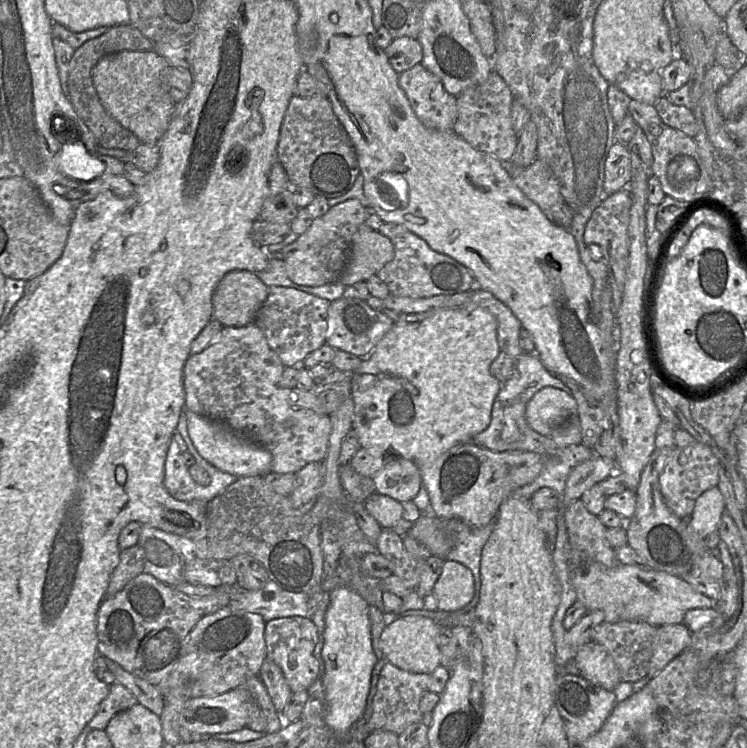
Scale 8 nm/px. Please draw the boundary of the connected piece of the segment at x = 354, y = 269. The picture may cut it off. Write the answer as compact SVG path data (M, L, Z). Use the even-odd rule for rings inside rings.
M365 223L353 236L349 261L337 281L345 286L366 282L394 257L391 240Z

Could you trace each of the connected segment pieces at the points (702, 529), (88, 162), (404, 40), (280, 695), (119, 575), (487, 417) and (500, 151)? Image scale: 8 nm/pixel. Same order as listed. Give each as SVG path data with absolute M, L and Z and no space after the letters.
M717 486L703 492L697 498L693 512L687 519L688 528L704 539L708 534L719 531L725 509L725 500Z
M78 138L62 143L56 156L56 165L63 174L78 181L91 181L105 171L99 155L88 151Z
M411 37L393 38L384 52L396 72L399 74L422 62L423 50L418 39Z
M266 658L261 666L259 677L263 681L276 710L282 714L292 695L282 669L271 659Z
M138 544L120 551L119 563L110 576L106 597L114 596L133 578L144 572L144 563L144 551Z
M477 305L442 309L432 316L415 323L394 324L391 330L378 342L374 350L365 358L352 374L352 398L354 402L353 427L363 448L381 450L388 456L398 456L412 460L417 465L434 461L451 448L472 443L475 435L486 430L492 419L494 402L502 388L502 383L491 373L492 362L500 351L498 343L498 322L488 310Z
M492 70L485 81L467 87L456 96L454 132L476 150L488 153L501 162L509 162L518 142L511 119L512 102L513 95L506 82Z

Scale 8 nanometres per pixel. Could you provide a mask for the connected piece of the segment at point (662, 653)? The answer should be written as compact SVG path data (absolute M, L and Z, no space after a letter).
M683 623L658 627L653 640L653 652L647 678L654 678L674 658L688 649L691 634Z

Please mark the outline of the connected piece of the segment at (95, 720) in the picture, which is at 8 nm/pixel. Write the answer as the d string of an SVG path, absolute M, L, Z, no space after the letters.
M115 682L111 685L108 696L100 703L97 713L87 725L92 729L105 730L112 717L137 703L138 700L132 692Z

